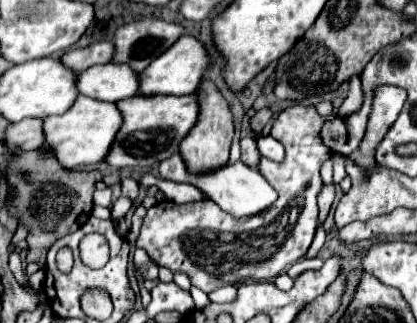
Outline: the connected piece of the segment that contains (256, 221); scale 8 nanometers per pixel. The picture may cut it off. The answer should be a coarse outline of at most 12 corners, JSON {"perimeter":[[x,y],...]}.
{"perimeter":[[291,105],[271,137],[279,193],[231,217],[211,199],[159,201],[137,247],[205,293],[275,279],[317,221],[323,117]]}

